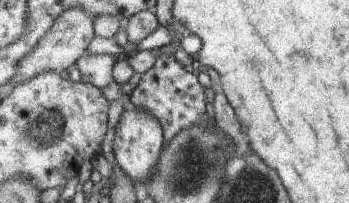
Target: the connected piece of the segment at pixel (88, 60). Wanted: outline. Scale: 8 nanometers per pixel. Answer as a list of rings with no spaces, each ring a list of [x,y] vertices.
[[[86,50],[78,59],[78,69],[82,73],[82,81],[94,83],[100,89],[115,81],[116,73],[113,67],[121,56],[114,54],[94,54]]]

